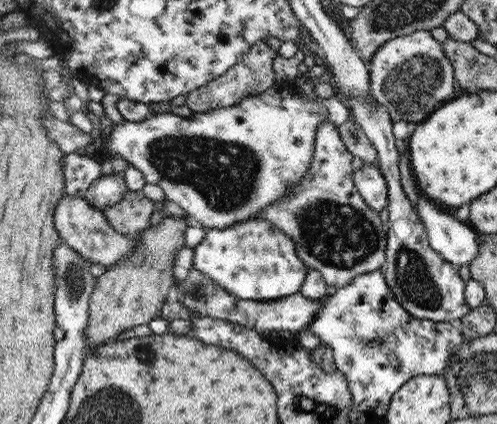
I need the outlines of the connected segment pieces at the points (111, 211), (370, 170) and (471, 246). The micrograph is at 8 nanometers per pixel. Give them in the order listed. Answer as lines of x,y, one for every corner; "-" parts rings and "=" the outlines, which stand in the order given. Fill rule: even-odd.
128,191
123,200
102,210
114,231
136,237
148,229
153,218
154,202
138,196
140,191
=
364,163
360,170
354,173
356,189
359,190
360,197
375,212
384,210
386,206
386,182
378,170
377,163
=
419,190
415,211
425,226
428,244
436,253
442,254
444,260
464,266
477,258
480,249
478,232
467,222
460,223
454,214
448,214
446,209
422,196

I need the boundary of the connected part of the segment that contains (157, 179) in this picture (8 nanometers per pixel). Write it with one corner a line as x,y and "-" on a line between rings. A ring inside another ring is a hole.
276,84
272,85
269,89
261,92
259,95
246,97
242,103
235,104
234,106
218,108
208,112
192,113
190,117
181,117
172,112
152,114
146,120
140,122
122,121
118,124
113,124
112,131
107,137
100,134
101,142
100,148
107,150
111,154
118,154
124,160
127,160
132,167
140,170
144,174
146,183
158,185
166,195
166,200
176,203
187,212
187,216
191,220
196,220
196,224
204,226
208,229
224,229
232,226
237,222
244,222
250,219
258,219
260,211
264,211
266,207
278,203
282,197
286,197
292,187
296,187
302,179
304,174
308,172
313,163
313,152
315,152
316,136
319,127
325,120
329,119
329,112
327,108
320,102
303,97
300,93
290,90
288,86
277,87

